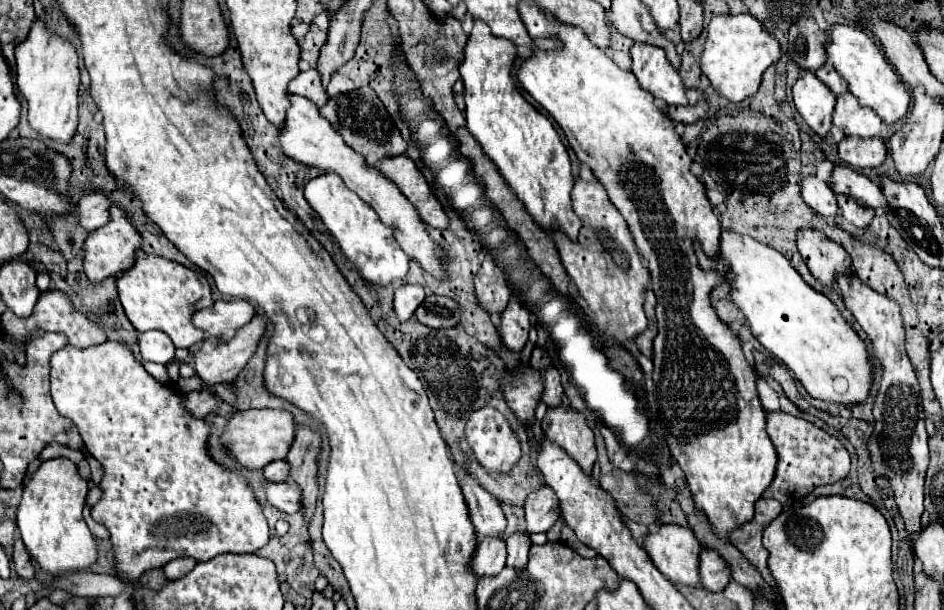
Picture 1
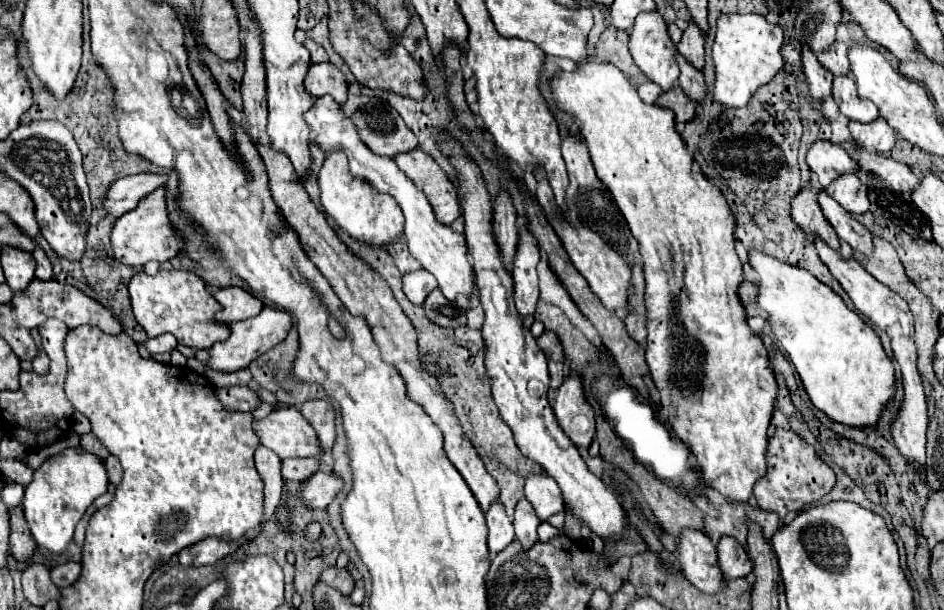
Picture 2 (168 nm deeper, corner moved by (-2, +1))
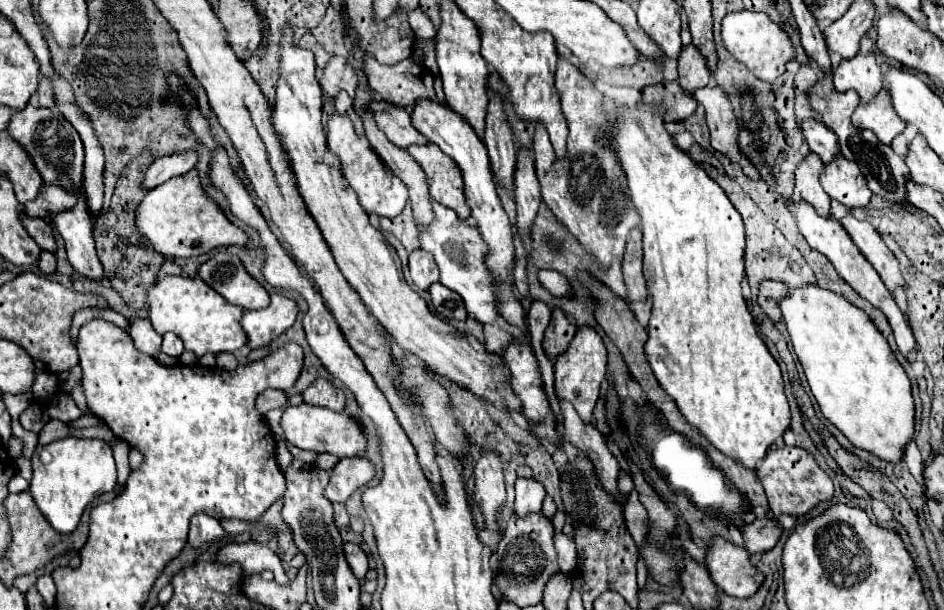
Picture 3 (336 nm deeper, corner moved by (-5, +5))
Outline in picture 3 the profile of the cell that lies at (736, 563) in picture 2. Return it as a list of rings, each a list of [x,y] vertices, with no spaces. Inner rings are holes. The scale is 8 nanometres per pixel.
[[[759,516],[751,524],[743,528],[743,538],[745,538],[745,548],[749,554],[757,552],[769,552],[781,536],[781,526],[773,516]]]

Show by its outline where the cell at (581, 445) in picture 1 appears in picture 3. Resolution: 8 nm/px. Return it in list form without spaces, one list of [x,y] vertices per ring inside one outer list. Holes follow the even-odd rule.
[[[581,326],[569,348],[555,360],[555,394],[569,400],[585,422],[591,422],[593,406],[599,398],[601,382],[607,372],[607,350],[593,326]]]

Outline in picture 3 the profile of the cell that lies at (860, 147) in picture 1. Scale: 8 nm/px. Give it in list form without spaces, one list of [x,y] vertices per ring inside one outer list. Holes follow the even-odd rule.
[[[883,88],[879,94],[875,94],[875,98],[871,98],[871,102],[861,102],[855,108],[851,120],[859,128],[873,130],[875,136],[883,144],[891,144],[891,140],[897,134],[901,134],[907,126],[891,108],[891,96],[887,94],[887,88]]]

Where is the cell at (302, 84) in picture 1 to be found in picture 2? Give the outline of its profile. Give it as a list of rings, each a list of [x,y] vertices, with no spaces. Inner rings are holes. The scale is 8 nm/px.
[[[330,62],[312,64],[304,80],[304,90],[308,90],[308,94],[312,94],[314,98],[330,94],[338,104],[344,104],[348,94],[346,76]]]

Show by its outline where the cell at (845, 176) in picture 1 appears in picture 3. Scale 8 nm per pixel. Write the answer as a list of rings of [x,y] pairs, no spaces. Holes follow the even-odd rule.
[[[813,118],[803,120],[801,132],[803,132],[803,138],[809,144],[809,148],[815,154],[819,154],[819,158],[823,162],[831,162],[839,154],[839,144],[835,140],[835,134],[831,134],[831,130],[827,130],[827,126],[823,126],[823,122],[817,122]]]

